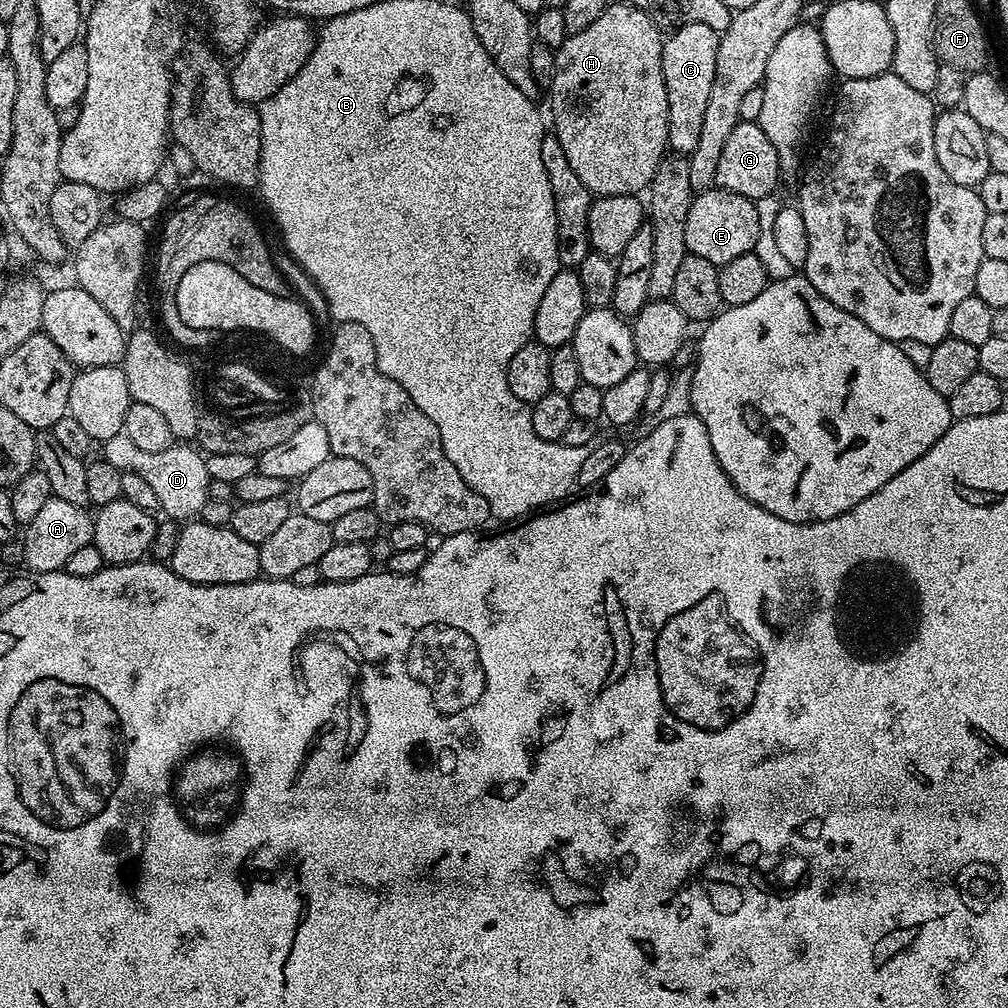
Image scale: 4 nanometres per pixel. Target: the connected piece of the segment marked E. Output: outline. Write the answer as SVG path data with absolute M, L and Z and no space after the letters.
M715 186L693 195L690 214L686 214L684 225L689 253L698 258L706 258L706 262L717 266L731 262L738 258L738 254L753 251L760 233L756 201Z

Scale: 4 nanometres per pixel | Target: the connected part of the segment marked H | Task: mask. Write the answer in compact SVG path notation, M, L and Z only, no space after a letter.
M623 2L609 3L608 8L586 30L569 36L561 48L555 49L556 73L552 79L550 95L552 95L552 120L556 123L554 135L562 142L562 150L566 150L566 159L570 162L574 174L582 178L582 182L598 196L635 196L643 193L648 183L654 178L654 170L663 162L668 146L668 103L666 102L666 78L662 74L662 50L664 40L661 29L642 10L634 6L626 6Z

